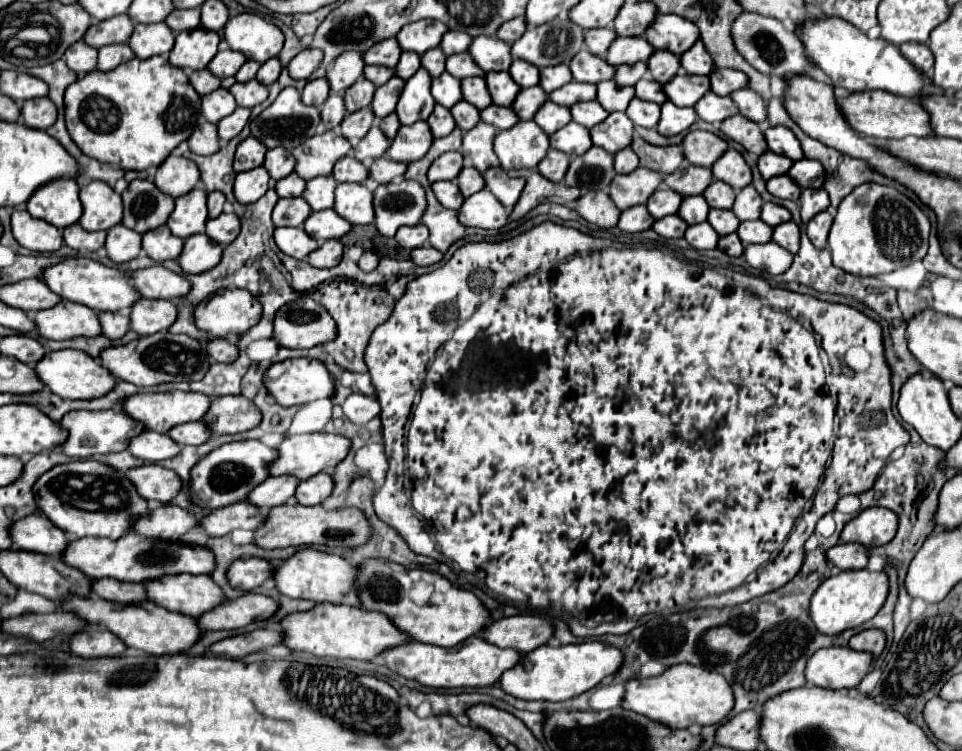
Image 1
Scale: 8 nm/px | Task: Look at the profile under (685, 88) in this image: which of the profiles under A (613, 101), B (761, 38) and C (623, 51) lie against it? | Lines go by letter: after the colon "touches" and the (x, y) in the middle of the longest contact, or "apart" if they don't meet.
A: apart
B: apart
C: apart

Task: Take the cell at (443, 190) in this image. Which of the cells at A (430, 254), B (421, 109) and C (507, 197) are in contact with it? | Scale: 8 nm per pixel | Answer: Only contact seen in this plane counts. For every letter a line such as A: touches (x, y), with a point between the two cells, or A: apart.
A: apart
B: apart
C: apart

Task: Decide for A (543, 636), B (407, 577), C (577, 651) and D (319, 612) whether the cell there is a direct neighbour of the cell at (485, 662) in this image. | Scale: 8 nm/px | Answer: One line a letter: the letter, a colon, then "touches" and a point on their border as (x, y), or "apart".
A: touches (498, 645)
B: touches (441, 645)
C: touches (510, 668)
D: touches (394, 647)

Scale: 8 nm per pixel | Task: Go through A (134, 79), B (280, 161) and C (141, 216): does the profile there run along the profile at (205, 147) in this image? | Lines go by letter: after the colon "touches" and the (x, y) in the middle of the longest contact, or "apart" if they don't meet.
A: touches (194, 129)
B: apart
C: apart

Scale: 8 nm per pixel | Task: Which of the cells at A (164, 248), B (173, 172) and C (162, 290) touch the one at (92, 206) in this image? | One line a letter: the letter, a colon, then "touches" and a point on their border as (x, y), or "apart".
A: apart
B: apart
C: apart

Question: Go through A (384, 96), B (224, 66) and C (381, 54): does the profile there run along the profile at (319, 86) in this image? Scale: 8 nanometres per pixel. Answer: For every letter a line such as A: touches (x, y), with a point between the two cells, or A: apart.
A: apart
B: apart
C: apart

